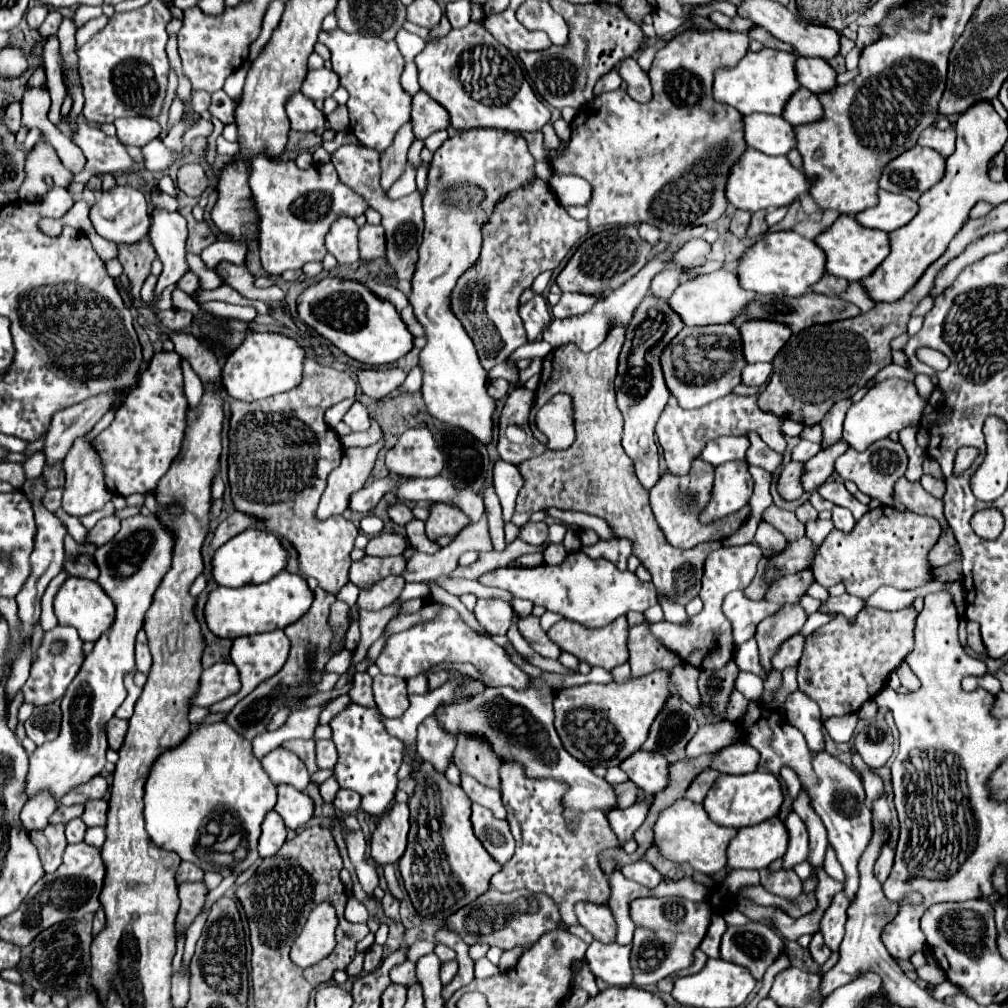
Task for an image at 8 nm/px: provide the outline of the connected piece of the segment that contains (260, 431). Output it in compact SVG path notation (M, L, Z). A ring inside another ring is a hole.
M306 359L298 387L256 403L230 399L228 479L234 507L264 523L278 537L288 539L298 553L302 575L314 577L332 595L350 579L350 551L358 529L342 515L324 521L316 517L326 479L340 465L344 451L336 431L326 425L324 413L334 403L354 398L354 393L356 381L350 375L320 365L316 359Z

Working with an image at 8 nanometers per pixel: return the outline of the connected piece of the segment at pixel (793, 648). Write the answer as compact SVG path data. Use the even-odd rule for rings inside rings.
M796 633L796 635L788 637L788 641L784 641L784 643L776 649L776 653L774 653L774 657L772 657L772 667L778 669L778 671L784 671L786 667L796 665L798 659L802 657L804 641L806 641L806 637L804 637L802 633Z

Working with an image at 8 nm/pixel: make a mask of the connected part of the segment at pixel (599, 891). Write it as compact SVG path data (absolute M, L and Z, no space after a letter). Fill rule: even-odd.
M502 763L500 779L502 801L508 809L508 823L516 849L514 857L502 867L500 873L492 877L492 887L498 891L528 889L550 895L560 903L566 925L578 925L574 905L580 901L608 907L612 889L610 879L604 875L598 863L598 855L620 845L608 817L604 813L586 813L584 821L580 821L580 829L576 829L572 835L564 825L560 809L564 785L556 781L530 781L522 775L522 769L516 763ZM568 887L572 887L570 893Z

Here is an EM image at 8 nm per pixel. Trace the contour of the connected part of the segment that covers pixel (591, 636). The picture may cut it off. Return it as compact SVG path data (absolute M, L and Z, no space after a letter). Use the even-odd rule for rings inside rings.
M618 617L616 621L612 621L612 625L606 625L602 629L588 629L580 623L560 619L558 623L554 623L550 627L548 637L562 651L568 651L568 653L576 655L578 659L584 659L590 665L600 665L604 669L614 669L616 665L622 665L624 661L628 661L628 645L626 645L628 643L628 623L626 623L626 617Z

